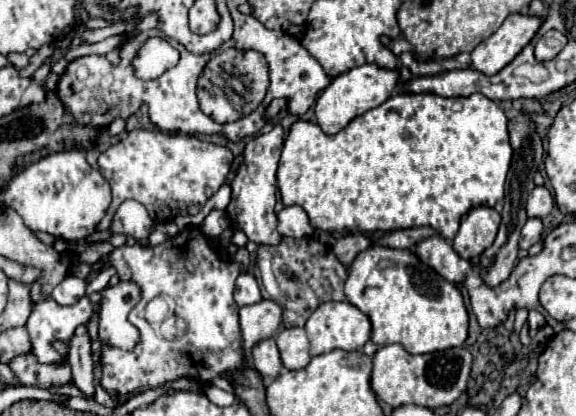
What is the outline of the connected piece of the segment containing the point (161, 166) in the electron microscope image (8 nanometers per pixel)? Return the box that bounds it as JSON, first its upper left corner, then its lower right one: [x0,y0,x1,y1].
[97,130,233,232]

